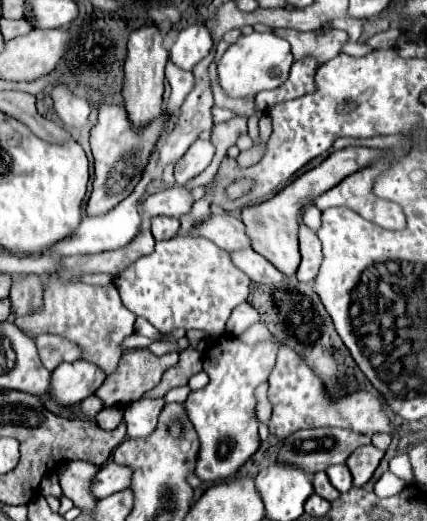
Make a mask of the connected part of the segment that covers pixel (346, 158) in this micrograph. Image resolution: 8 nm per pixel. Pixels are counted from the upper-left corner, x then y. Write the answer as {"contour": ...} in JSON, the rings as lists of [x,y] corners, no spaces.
{"contour":[[[347,147],[339,151],[334,151],[315,169],[303,173],[301,177],[297,177],[291,185],[287,185],[283,191],[279,191],[273,199],[263,201],[259,205],[253,207],[245,207],[241,213],[241,219],[247,227],[247,235],[251,237],[253,249],[263,255],[269,263],[273,263],[281,273],[285,273],[287,277],[295,275],[301,255],[299,255],[299,221],[297,217],[301,215],[303,205],[313,203],[319,195],[323,195],[325,191],[333,189],[337,183],[341,183],[347,175],[351,175],[353,171],[359,171],[363,167],[367,167],[373,159],[377,159],[377,155],[369,155],[369,153],[361,153],[365,151],[365,147]]]}

